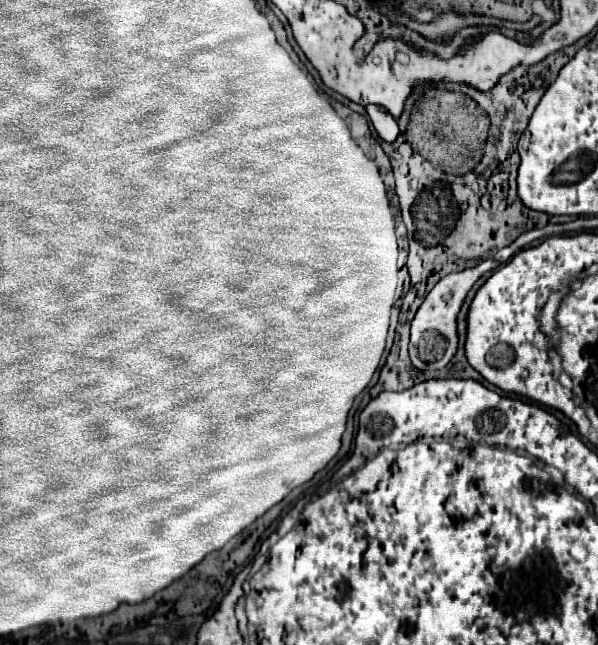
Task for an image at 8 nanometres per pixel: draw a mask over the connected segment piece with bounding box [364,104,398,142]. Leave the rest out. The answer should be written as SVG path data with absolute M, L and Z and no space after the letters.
M368 104L364 108L366 108L366 114L368 114L374 130L378 132L378 136L382 140L386 140L386 142L394 142L396 136L398 136L398 124L396 124L394 116L386 108L382 108L382 106Z

